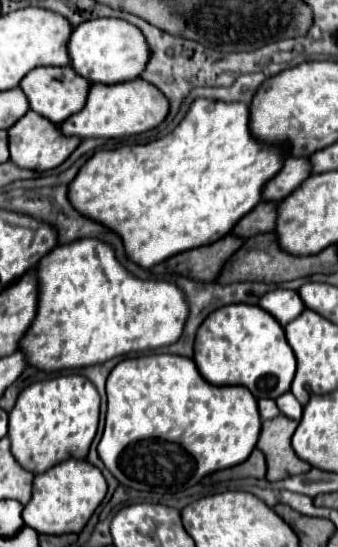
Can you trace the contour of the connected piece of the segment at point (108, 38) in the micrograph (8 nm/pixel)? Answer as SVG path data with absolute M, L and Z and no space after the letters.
M91 19L83 25L75 27L69 41L69 57L71 67L91 83L123 83L137 79L147 61L149 61L149 45L143 33L123 21L123 19Z

